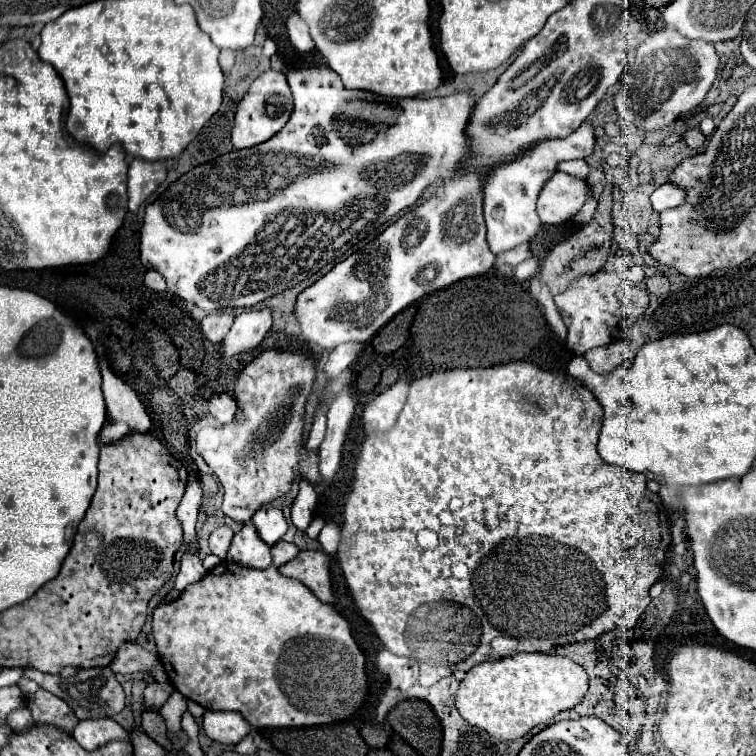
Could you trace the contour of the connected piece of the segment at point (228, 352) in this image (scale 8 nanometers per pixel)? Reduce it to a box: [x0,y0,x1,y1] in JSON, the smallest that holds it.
[223,307,273,359]

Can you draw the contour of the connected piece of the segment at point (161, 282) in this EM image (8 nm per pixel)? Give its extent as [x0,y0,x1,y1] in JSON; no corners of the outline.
[145,269,167,291]

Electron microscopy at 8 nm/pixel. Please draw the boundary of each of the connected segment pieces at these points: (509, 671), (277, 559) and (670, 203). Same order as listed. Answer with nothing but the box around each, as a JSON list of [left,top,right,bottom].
[[455,653,587,743],[271,541,299,567],[651,183,685,211]]

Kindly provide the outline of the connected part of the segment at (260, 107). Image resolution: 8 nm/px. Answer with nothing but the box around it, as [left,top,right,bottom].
[231,71,293,149]

